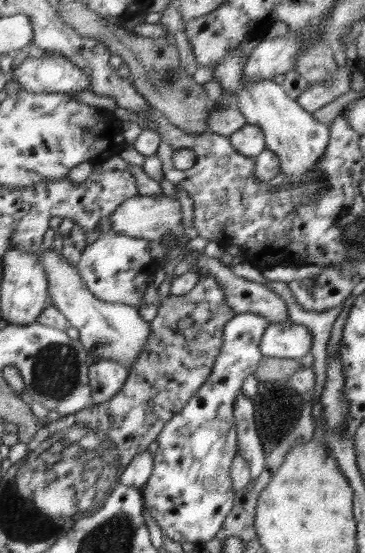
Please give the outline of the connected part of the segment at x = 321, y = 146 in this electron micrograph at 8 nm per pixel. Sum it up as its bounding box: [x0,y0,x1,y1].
[213,47,329,181]

